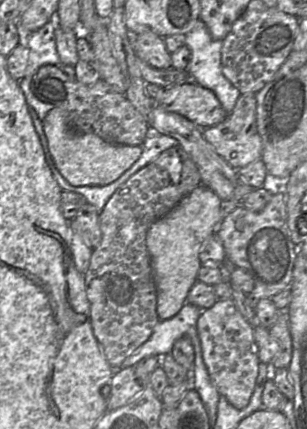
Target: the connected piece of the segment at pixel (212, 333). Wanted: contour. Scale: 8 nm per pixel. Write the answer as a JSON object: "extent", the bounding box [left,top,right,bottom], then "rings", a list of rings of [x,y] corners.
{"extent":[197,299,259,409],"rings":[[[233,299],[218,300],[203,311],[197,321],[197,333],[201,342],[203,360],[210,380],[220,396],[225,397],[236,409],[244,409],[253,394],[259,371],[258,348],[254,339],[253,327],[238,310]]]}

